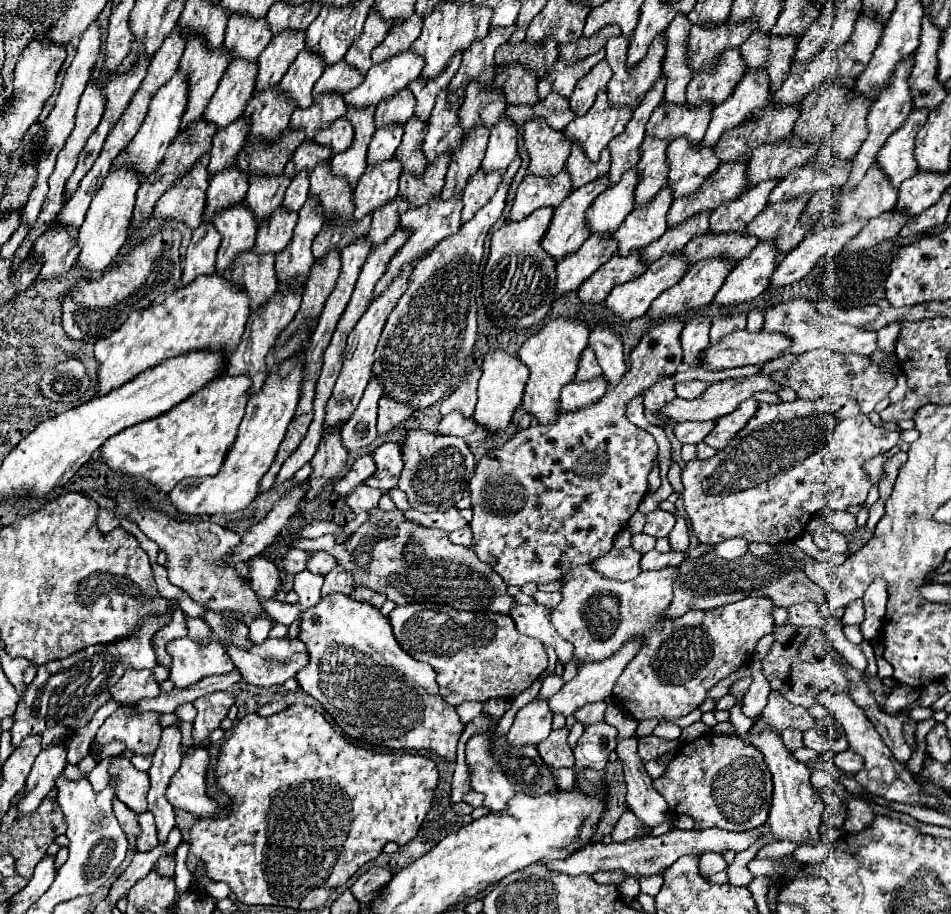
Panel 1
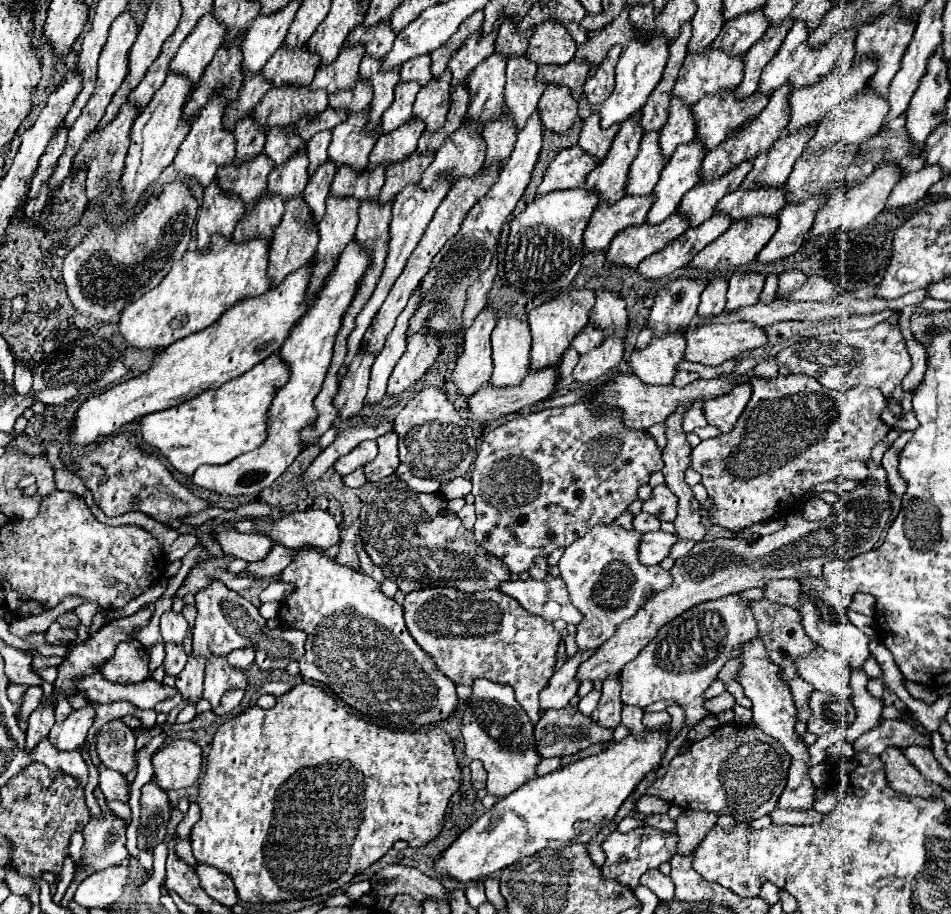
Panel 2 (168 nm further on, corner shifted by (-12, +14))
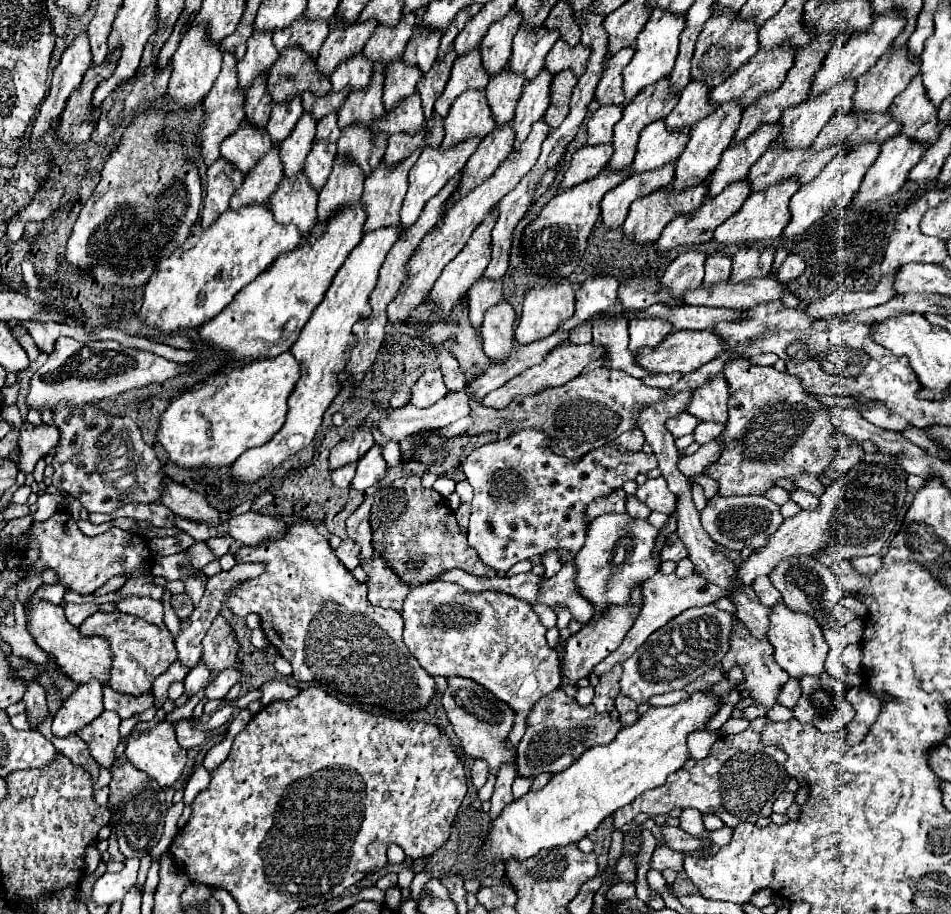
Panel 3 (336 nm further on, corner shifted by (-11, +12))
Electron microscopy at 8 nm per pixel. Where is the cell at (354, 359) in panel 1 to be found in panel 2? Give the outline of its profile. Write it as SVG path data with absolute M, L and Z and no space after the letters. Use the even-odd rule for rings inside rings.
M489 169L489 173L479 173L477 177L469 177L469 181L457 181L457 185L451 185L451 191L447 193L447 197L445 197L445 199L441 201L441 205L437 207L437 213L433 215L433 221L429 223L429 229L425 229L423 239L419 241L419 245L417 245L415 251L411 253L411 257L409 257L409 261L407 261L403 273L401 273L399 279L395 281L395 285L393 285L393 289L389 291L389 295L387 295L383 307L379 309L379 313L375 315L371 327L367 329L367 333L365 333L365 337L363 337L363 345L367 345L367 349L369 349L371 353L377 355L377 353L383 349L383 343L385 343L387 335L391 333L395 319L397 319L399 313L405 309L405 305L407 305L407 301L409 301L409 297L411 297L411 291L417 287L417 283L419 283L419 281L425 277L425 273L429 271L429 265L431 265L433 257L443 249L443 245L449 241L449 237L453 237L453 235L459 231L459 227L461 227L465 215L469 213L469 209L491 189L491 185L497 181L497 177L499 177L499 169Z

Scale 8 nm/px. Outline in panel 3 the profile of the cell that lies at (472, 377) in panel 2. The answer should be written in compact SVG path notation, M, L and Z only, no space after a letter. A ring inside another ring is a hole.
M486 279L476 281L468 289L468 297L470 297L470 311L468 311L470 325L474 327L478 339L482 339L480 327L482 327L486 311L502 301L502 279L498 279L498 281L486 281Z

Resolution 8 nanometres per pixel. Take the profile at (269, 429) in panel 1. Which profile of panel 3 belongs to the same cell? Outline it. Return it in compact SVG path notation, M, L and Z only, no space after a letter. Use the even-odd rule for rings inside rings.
M386 227L380 231L372 231L362 237L362 241L354 247L354 251L348 255L344 265L338 269L338 273L332 279L330 289L324 295L324 301L316 307L310 321L304 325L300 337L292 345L290 353L296 357L300 365L300 381L296 383L294 391L288 397L288 413L284 427L264 445L256 449L248 449L242 453L232 465L230 465L230 479L234 483L254 483L268 475L274 467L278 467L282 461L286 461L290 455L298 453L300 449L308 447L322 423L322 415L328 409L328 405L338 395L338 373L342 371L346 359L348 359L348 345L354 343L352 339L352 325L356 319L368 315L370 305L368 297L376 287L378 271L384 263L386 253L390 247L398 241L398 237L404 233L402 227Z

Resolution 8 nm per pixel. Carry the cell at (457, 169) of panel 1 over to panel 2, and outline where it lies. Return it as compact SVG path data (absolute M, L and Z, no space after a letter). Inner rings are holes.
M493 51L473 73L469 75L467 87L471 93L471 105L467 115L473 117L473 121L479 121L479 125L485 125L487 121L501 115L503 109L503 87L505 87L505 65L507 59Z

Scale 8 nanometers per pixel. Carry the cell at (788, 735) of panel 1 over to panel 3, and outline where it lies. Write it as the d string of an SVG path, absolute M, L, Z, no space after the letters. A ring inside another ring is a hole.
M790 677L790 681L784 685L784 691L780 693L780 703L788 709L794 709L798 699L800 699L800 681Z

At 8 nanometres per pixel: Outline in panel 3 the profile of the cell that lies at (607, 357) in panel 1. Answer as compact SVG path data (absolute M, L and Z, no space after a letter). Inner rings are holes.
M592 277L586 279L576 293L576 311L568 323L560 329L572 329L578 323L582 323L582 317L594 317L600 315L600 311L606 311L614 305L618 305L618 283L616 279L608 277Z

